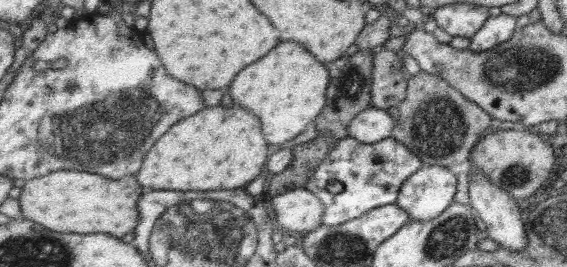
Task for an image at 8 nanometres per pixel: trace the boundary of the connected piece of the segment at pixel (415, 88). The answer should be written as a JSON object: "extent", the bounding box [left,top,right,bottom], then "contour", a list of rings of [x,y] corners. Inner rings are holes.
{"extent":[391,71,491,168],"contour":[[[424,71],[407,75],[406,93],[398,104],[400,115],[395,120],[391,137],[403,143],[424,165],[451,168],[469,159],[482,131],[491,126],[491,115],[466,99],[442,77]]]}

